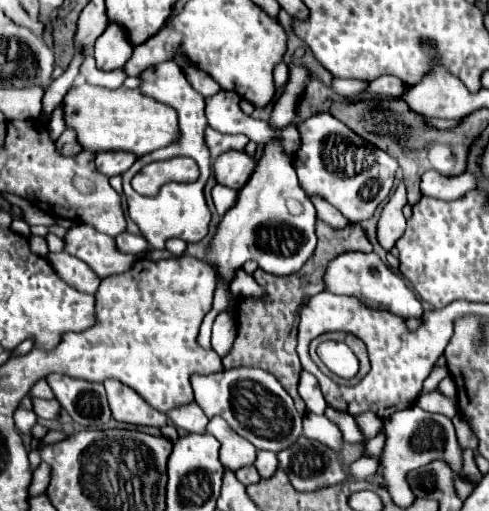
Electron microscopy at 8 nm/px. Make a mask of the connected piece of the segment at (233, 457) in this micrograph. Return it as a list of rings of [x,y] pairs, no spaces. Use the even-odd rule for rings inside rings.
[[[213,417],[207,425],[207,433],[211,433],[221,443],[221,463],[227,469],[241,469],[245,465],[253,465],[257,459],[257,449],[249,445],[243,437],[237,437],[233,429],[229,429],[227,421],[221,417]]]

